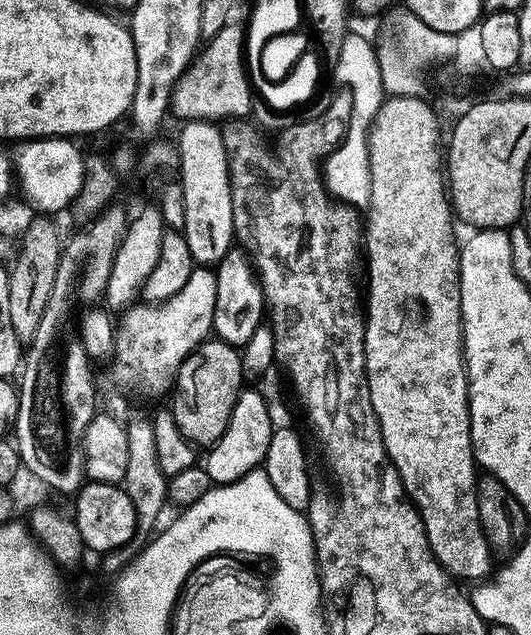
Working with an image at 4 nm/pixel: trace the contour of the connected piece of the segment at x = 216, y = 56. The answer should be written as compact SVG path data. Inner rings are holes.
M230 20L204 45L181 74L181 79L173 86L172 117L174 115L181 118L180 120L247 117L255 94L251 89L251 78L247 73L246 59L243 57L246 31L241 26L237 27L236 21Z

